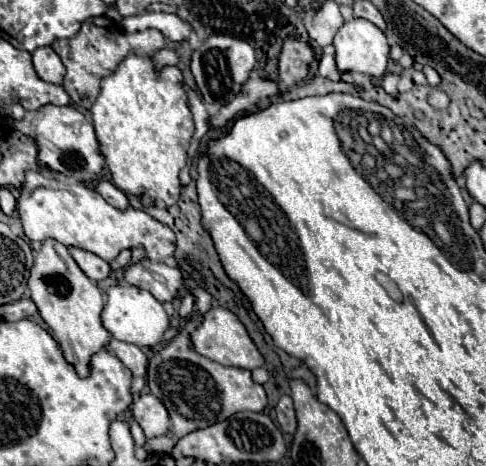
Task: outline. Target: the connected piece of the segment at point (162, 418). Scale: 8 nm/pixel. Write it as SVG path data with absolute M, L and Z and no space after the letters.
M140 394L138 400L130 406L130 410L134 414L134 420L142 426L146 440L164 436L168 432L170 418L168 418L164 404L160 400L156 400L156 396Z

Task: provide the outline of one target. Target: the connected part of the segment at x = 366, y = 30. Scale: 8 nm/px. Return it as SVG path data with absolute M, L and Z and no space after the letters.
M364 18L344 22L334 36L336 64L340 70L352 70L368 76L384 76L388 64L388 40L384 32Z

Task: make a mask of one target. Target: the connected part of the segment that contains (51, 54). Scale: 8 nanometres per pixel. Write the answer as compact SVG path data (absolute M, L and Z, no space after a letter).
M44 46L44 48L38 48L32 52L32 64L34 64L34 70L36 74L44 80L44 82L50 82L50 84L62 84L64 80L64 74L66 74L66 68L62 64L62 60L58 58L58 54L50 48L50 46Z

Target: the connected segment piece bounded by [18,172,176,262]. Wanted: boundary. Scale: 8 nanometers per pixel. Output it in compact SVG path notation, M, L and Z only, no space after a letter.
M28 172L18 196L18 214L30 240L44 242L48 236L64 246L88 250L112 262L122 250L142 248L152 262L166 262L176 250L174 232L140 208L118 210L86 184L62 184L40 172Z

